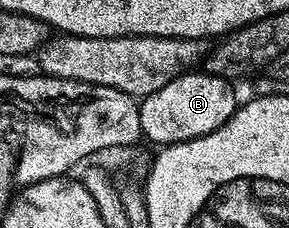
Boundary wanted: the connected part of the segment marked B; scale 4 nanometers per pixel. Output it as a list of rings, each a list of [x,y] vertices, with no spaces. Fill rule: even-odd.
[[[196,72],[178,74],[174,80],[162,84],[158,92],[150,92],[150,96],[139,99],[139,133],[143,137],[145,134],[150,141],[157,142],[157,147],[173,146],[175,142],[189,142],[206,136],[222,128],[222,124],[236,115],[236,90],[229,79],[207,72],[192,73]]]

